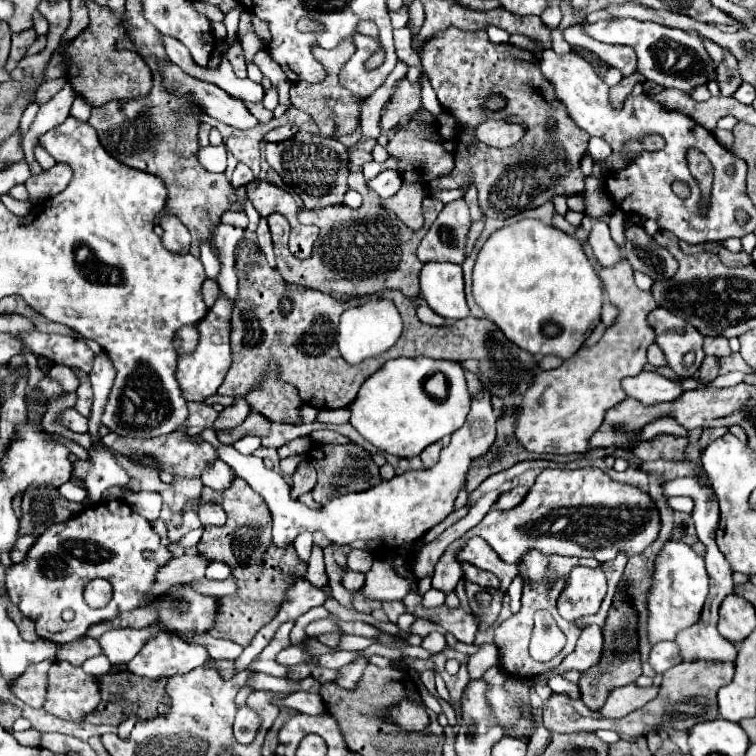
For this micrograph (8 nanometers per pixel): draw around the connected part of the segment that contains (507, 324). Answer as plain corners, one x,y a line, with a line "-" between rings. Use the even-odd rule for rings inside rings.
522,219
486,239
476,257
472,293
486,317
520,349
568,359
600,321
604,289
576,237
538,219

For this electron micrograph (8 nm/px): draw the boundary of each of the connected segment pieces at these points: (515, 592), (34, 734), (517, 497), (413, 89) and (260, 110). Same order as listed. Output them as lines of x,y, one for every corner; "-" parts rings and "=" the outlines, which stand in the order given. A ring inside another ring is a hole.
512,581
508,593
510,593
510,603
512,603
512,613
518,613
520,597
522,597
522,581
=
29,729
23,732
14,732
14,738
24,746
38,747
40,745
41,732
=
514,487
512,491
506,491
502,493
496,503
494,503
494,509
512,509
514,505
518,505
522,501
522,495
526,495
526,487
=
402,77
400,81
396,81
394,93
382,109
380,129
388,131
388,129
396,127
402,117
416,113
420,109
420,105
422,105
420,85
412,85
406,77
=
248,103
246,107
250,109
250,113
252,113
260,123
268,123
268,121
274,117
274,115
272,115
272,111
264,109
260,103

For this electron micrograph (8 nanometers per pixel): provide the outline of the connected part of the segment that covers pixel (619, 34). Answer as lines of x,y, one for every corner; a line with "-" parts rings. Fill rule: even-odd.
630,17
596,21
592,25
589,25
588,22
581,22
581,25
584,25
588,35
592,35
598,41
630,45
638,55
638,71
646,79
650,79
662,87
676,87
676,89
690,93
692,87
704,85
710,79
714,79
716,65
710,59
710,55
706,53
702,39
696,33
686,33
682,29
672,29
672,27
664,27
658,23
630,19

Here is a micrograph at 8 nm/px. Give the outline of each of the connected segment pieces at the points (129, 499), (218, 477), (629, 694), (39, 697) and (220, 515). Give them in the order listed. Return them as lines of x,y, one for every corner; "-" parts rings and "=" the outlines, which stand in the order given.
136,491
136,493
128,493
126,495
126,503
132,505
132,509
136,513
140,513
142,517
146,517
148,521
156,519
160,515
160,493
154,491
=
216,459
214,463
210,463
202,471
202,483
208,485
208,487
212,487
212,489
226,489
232,479
234,479
232,469
224,461
220,461
220,459
=
634,683
616,689
606,705
600,709
602,717
626,717
628,713
644,707
650,699
654,699
658,695
658,687
636,687
=
50,659
31,665
20,677
18,683
12,685
12,691
18,699
28,703
30,707
42,707
46,701
46,673
52,665
=
202,505
200,521
202,525
224,525
226,513
220,509
220,505

